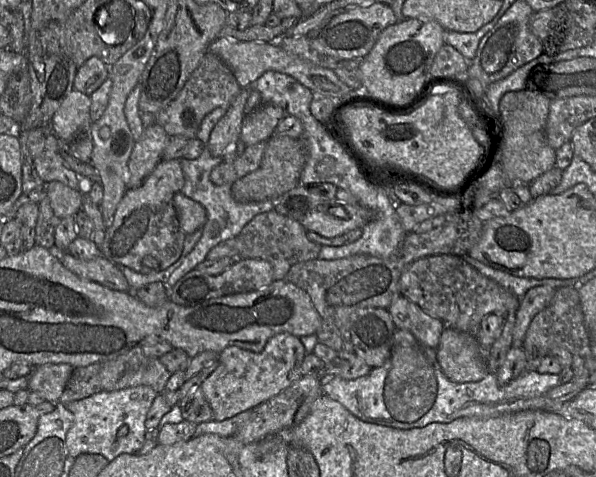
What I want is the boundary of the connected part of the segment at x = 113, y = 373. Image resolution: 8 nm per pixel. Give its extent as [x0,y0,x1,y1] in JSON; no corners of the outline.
[59,347,171,404]

